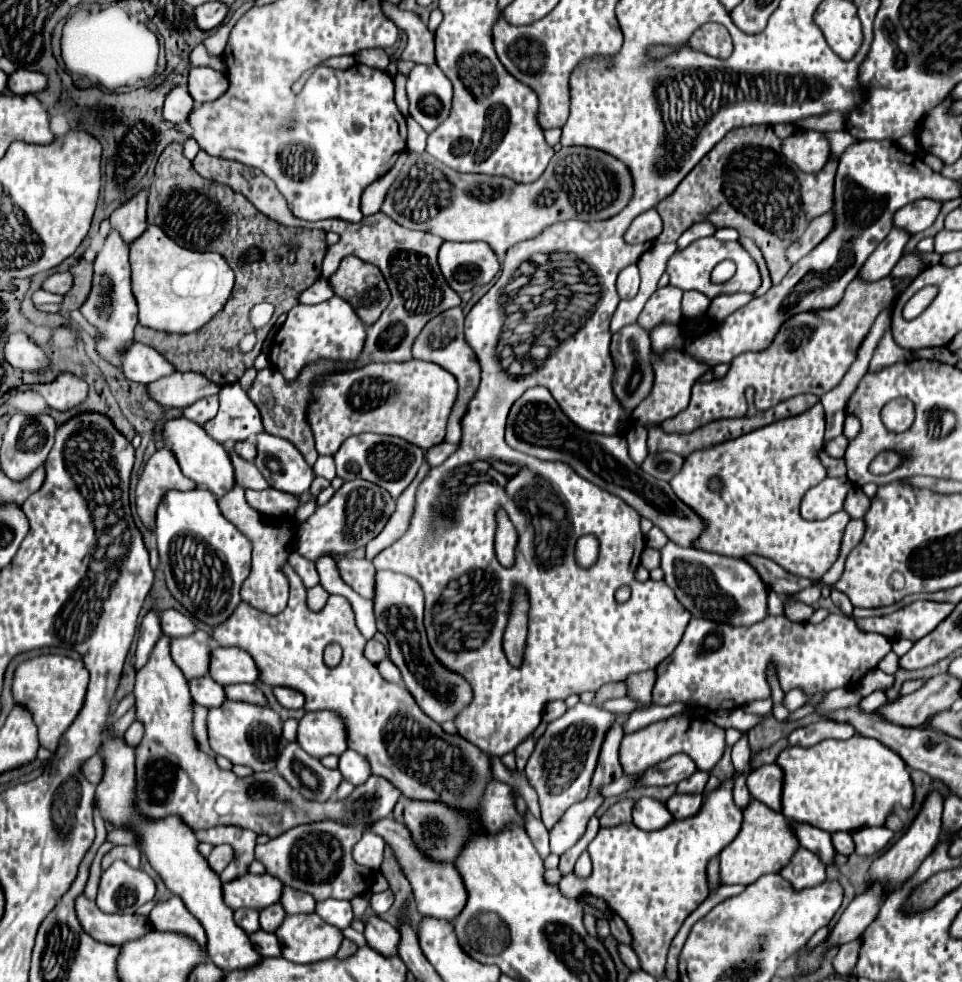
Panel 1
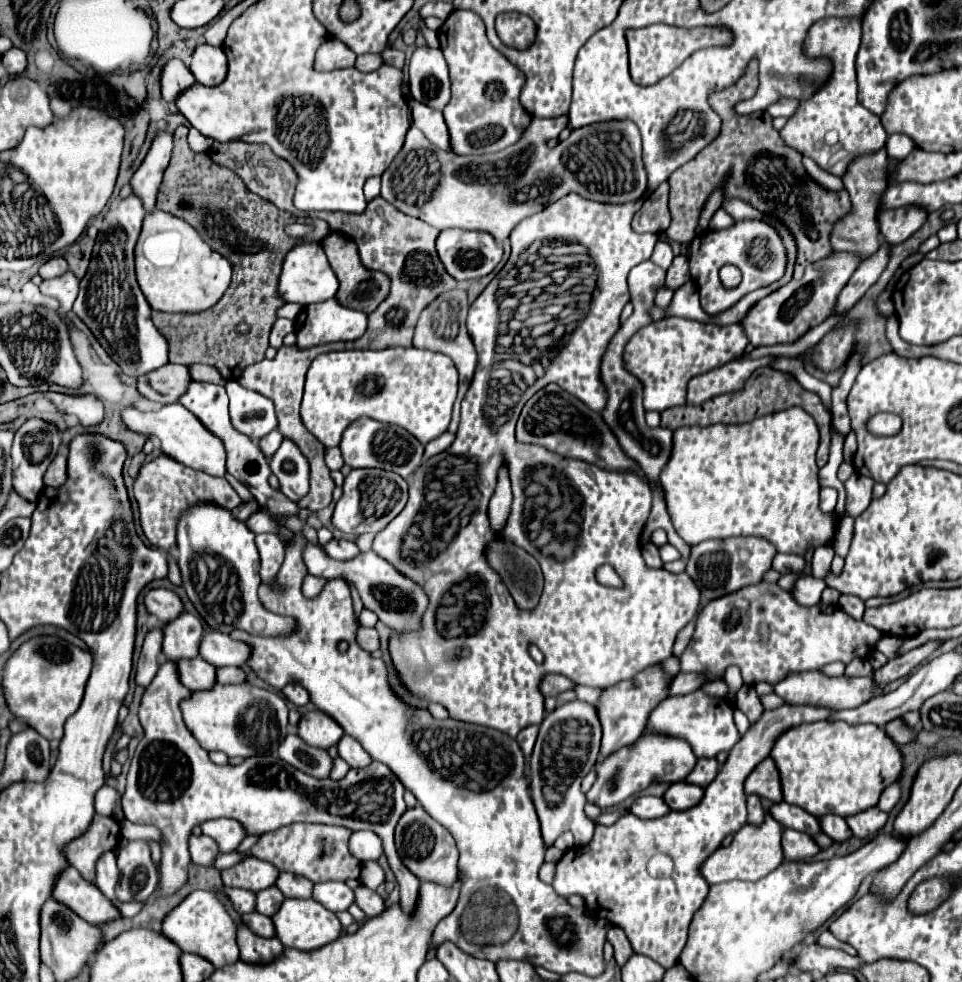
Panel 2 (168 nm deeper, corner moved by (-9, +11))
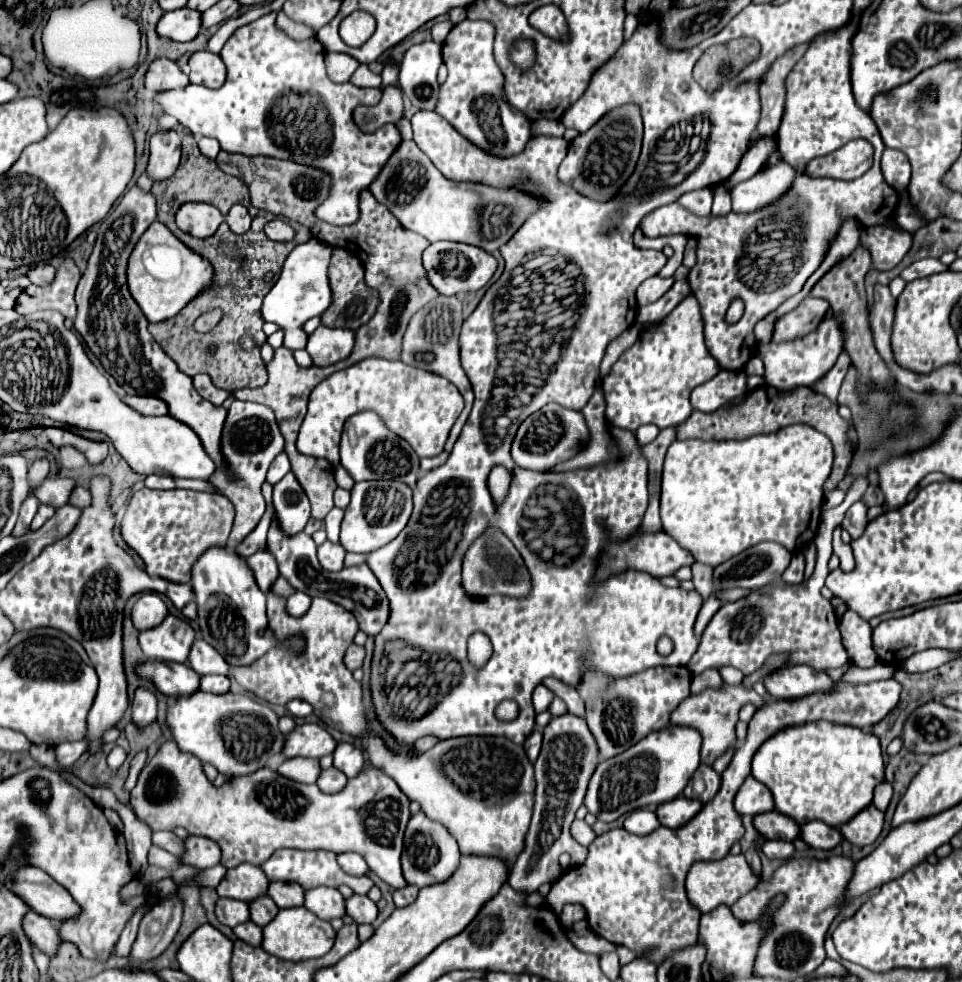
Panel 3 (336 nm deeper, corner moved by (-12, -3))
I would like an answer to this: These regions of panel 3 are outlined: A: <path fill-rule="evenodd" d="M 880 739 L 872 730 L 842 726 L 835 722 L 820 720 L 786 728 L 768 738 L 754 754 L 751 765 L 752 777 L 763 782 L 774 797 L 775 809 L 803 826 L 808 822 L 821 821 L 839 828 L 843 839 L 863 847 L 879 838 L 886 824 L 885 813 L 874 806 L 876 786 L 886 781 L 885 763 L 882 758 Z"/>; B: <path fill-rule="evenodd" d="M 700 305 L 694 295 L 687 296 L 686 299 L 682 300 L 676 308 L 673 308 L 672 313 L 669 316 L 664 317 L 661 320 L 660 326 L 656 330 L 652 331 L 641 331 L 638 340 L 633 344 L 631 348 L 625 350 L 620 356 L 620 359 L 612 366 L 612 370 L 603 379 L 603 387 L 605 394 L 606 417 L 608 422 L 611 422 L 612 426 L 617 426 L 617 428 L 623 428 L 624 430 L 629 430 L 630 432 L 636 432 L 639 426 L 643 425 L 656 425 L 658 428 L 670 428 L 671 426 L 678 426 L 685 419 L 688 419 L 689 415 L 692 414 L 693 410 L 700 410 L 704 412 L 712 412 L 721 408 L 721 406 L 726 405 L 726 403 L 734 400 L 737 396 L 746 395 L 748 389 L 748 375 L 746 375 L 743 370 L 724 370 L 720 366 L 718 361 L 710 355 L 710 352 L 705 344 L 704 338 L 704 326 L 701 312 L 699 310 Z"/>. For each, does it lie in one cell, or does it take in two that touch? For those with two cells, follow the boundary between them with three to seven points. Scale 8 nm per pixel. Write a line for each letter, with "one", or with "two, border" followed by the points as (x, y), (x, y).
A: two, border (873, 803), (862, 809), (839, 828)
B: two, border (722, 368), (714, 377), (700, 383), (690, 393), (689, 402), (693, 409)

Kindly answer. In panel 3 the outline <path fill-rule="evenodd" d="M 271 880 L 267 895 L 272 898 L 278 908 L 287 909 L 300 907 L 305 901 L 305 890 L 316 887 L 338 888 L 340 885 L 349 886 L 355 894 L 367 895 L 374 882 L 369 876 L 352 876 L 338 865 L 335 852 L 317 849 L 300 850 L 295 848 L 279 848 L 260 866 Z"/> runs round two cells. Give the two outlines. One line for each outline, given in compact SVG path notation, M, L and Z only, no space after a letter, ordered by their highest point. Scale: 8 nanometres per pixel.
M279 848L260 867L271 882L294 882L300 884L304 890L311 890L311 888L316 887L338 888L340 885L346 885L355 894L367 895L367 892L374 885L374 882L367 875L352 876L345 872L345 870L342 870L342 867L337 862L337 854L324 849L300 850L295 848Z
M271 882L267 895L281 909L300 907L305 901L304 888L294 882Z

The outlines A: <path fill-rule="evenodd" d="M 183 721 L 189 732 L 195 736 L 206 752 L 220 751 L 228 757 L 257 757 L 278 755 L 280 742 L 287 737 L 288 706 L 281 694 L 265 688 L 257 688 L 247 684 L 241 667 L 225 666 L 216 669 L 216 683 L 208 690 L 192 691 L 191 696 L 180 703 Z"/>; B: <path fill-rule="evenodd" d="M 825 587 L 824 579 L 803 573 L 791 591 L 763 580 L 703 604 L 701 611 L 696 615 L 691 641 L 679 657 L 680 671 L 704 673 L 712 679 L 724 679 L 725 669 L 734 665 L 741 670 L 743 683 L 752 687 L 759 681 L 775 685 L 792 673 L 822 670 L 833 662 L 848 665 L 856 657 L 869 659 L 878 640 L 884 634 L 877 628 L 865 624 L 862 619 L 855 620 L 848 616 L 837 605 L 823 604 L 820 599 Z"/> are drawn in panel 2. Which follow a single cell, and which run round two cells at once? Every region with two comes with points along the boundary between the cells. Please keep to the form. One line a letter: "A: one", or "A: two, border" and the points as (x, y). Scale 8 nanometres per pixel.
A: two, border (245, 682), (232, 684), (215, 683)
B: two, border (791, 590), (793, 596), (802, 604), (811, 604), (819, 601)

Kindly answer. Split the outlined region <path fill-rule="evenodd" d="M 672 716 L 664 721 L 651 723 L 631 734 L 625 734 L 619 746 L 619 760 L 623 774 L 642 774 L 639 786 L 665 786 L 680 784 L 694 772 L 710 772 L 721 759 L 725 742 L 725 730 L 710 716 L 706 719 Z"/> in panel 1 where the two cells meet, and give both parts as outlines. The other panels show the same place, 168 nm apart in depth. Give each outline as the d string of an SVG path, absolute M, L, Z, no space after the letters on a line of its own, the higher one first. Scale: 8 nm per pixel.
M672 716L664 721L651 723L634 733L625 734L619 746L619 760L623 774L643 773L645 769L665 761L676 753L685 753L693 759L698 770L710 772L727 747L725 730L714 723L710 716L706 719L697 717L688 719Z
M676 753L665 761L645 769L638 785L665 786L680 784L683 779L688 779L696 771L698 771L698 766L693 763L690 756L685 755L685 753Z

